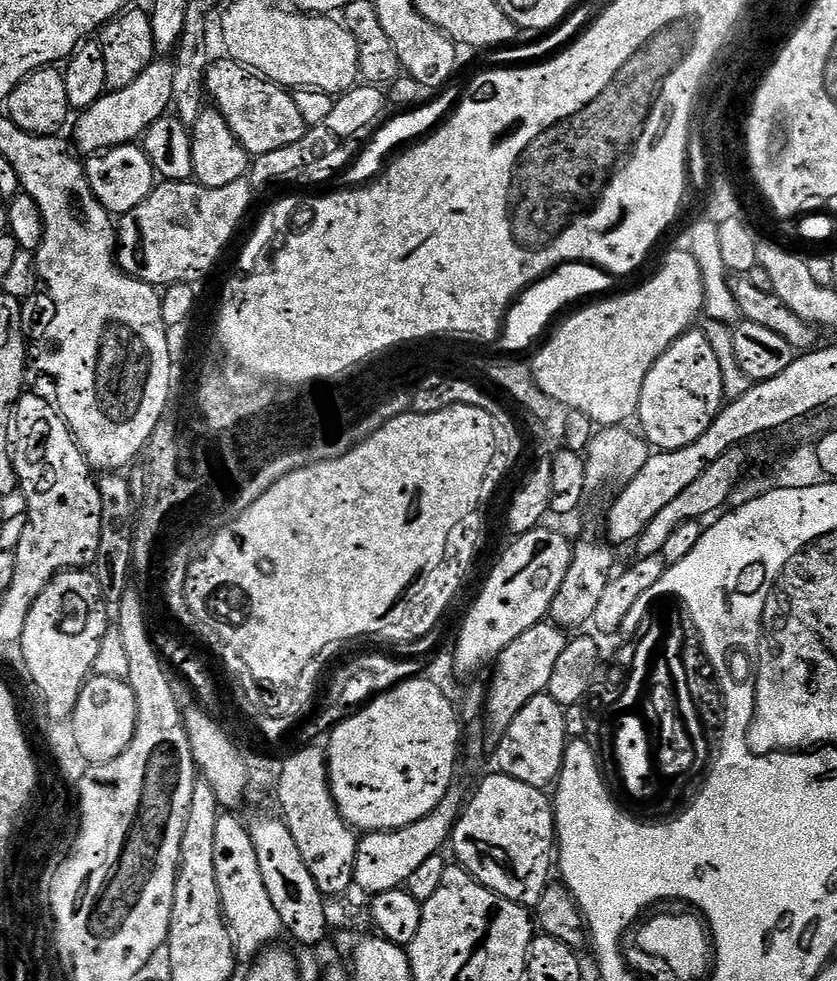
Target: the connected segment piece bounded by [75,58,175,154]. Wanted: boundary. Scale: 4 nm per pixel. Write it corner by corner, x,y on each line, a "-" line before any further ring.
156,58
148,68
142,70
130,86
117,92
105,91
104,95
94,102
94,106
83,109
76,120
75,147
84,154
103,152
106,148
122,146
139,141
144,131
158,118
169,115
172,105
175,66
171,59

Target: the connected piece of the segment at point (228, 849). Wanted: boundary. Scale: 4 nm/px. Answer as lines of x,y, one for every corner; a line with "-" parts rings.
222,814
218,818
218,827
214,833
214,870
218,878
221,909
228,921
228,929
236,942
236,955
241,961
248,962
260,955
265,946
271,945
282,936
278,910
270,902
270,894
266,894
266,882
262,882
262,870
258,870
258,854
254,854
254,844
248,834
245,821
240,821
236,814

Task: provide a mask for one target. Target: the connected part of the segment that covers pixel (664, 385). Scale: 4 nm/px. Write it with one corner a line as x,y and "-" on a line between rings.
689,330
668,347
666,354
654,362
650,374
646,374
638,413
639,431
653,449
682,450
682,446
698,442
698,438
710,430
725,403
718,357
703,331

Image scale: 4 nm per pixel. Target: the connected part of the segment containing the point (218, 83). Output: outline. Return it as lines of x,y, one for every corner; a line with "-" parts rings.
221,58
211,63
206,72
205,91
243,148
253,157
290,146
308,131
308,125
287,89
250,73
235,60

